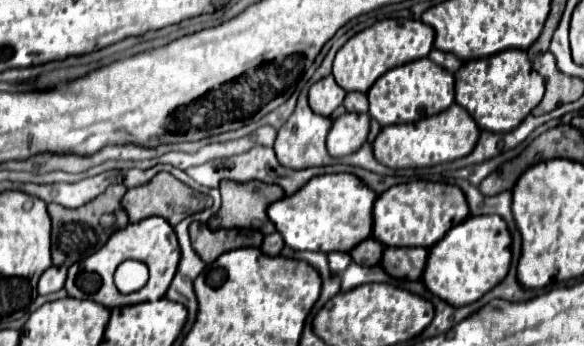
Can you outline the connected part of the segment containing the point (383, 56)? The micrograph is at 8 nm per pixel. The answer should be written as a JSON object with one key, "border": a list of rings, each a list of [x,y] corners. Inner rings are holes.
{"border":[[[399,18],[399,20],[383,20],[377,22],[371,28],[365,28],[363,32],[355,34],[353,38],[349,38],[345,42],[345,46],[337,52],[335,62],[333,62],[333,76],[337,80],[337,84],[347,90],[347,92],[367,92],[373,82],[383,76],[387,70],[425,58],[431,48],[433,48],[433,38],[435,38],[435,30],[427,24],[423,24],[421,20],[407,20],[407,18]]]}

